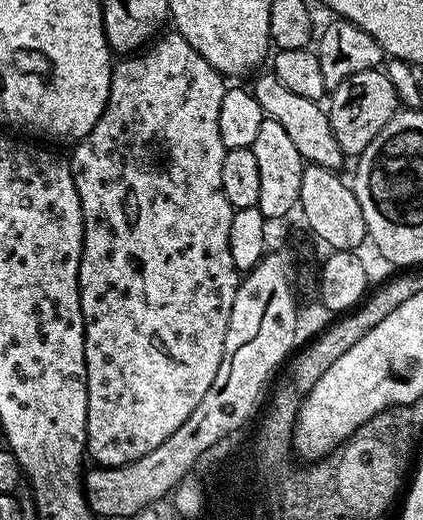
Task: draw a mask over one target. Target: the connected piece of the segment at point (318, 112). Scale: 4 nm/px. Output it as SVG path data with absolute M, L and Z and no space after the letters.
M262 71L257 78L253 86L251 85L251 93L258 100L264 115L279 122L279 126L283 126L284 132L295 145L295 150L299 150L302 161L318 164L324 168L340 169L340 164L346 163L347 157L342 152L339 142L335 142L328 111L318 101L302 98L299 94L287 90L287 86L283 86L283 82L279 82L272 71Z

